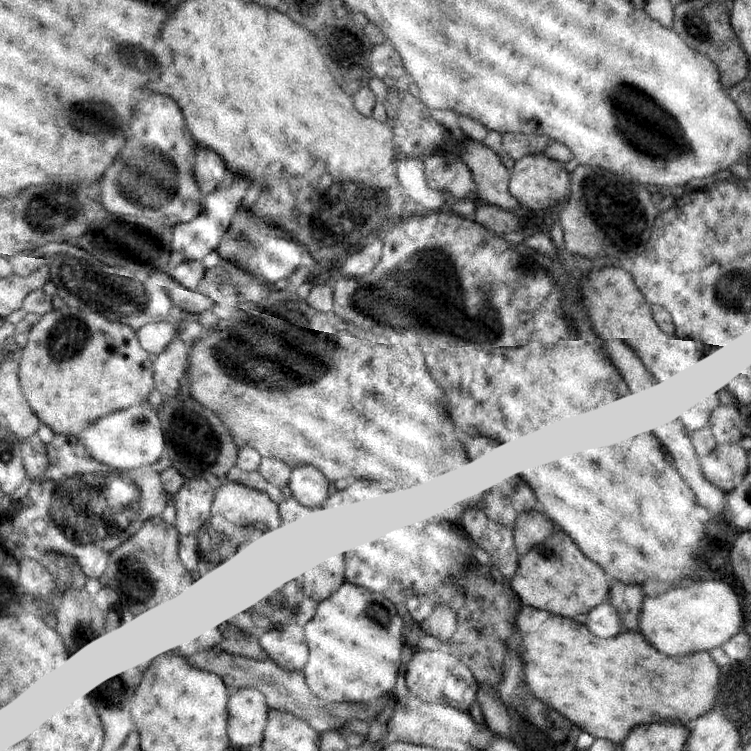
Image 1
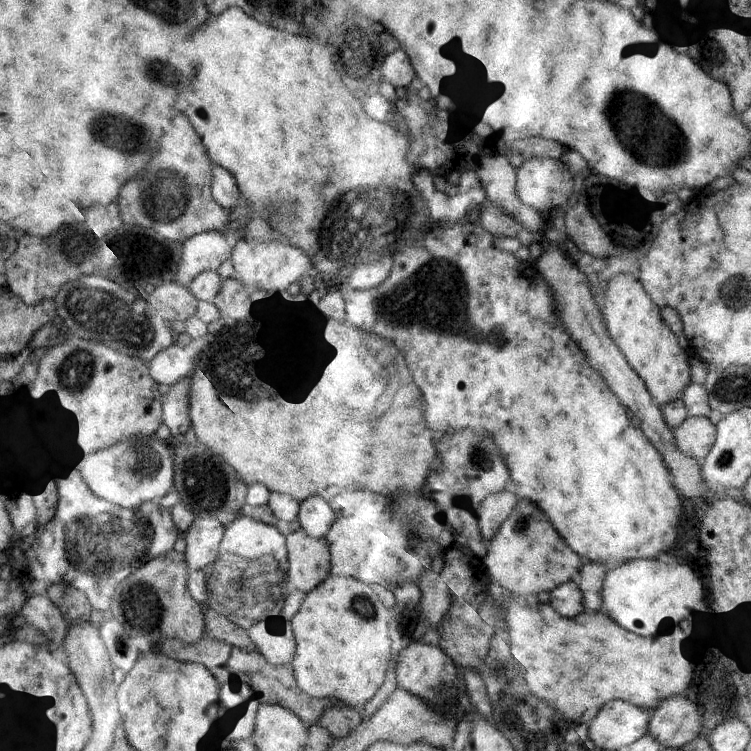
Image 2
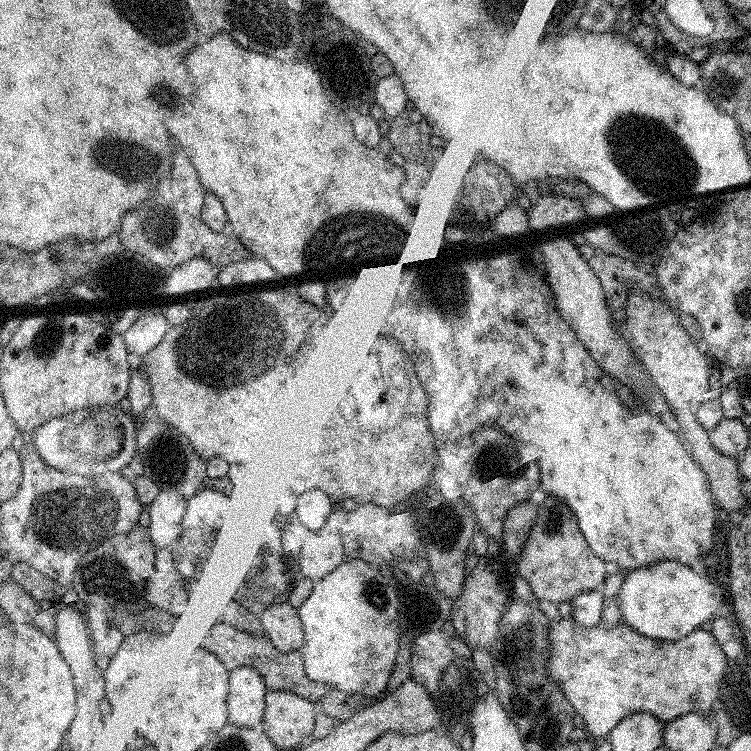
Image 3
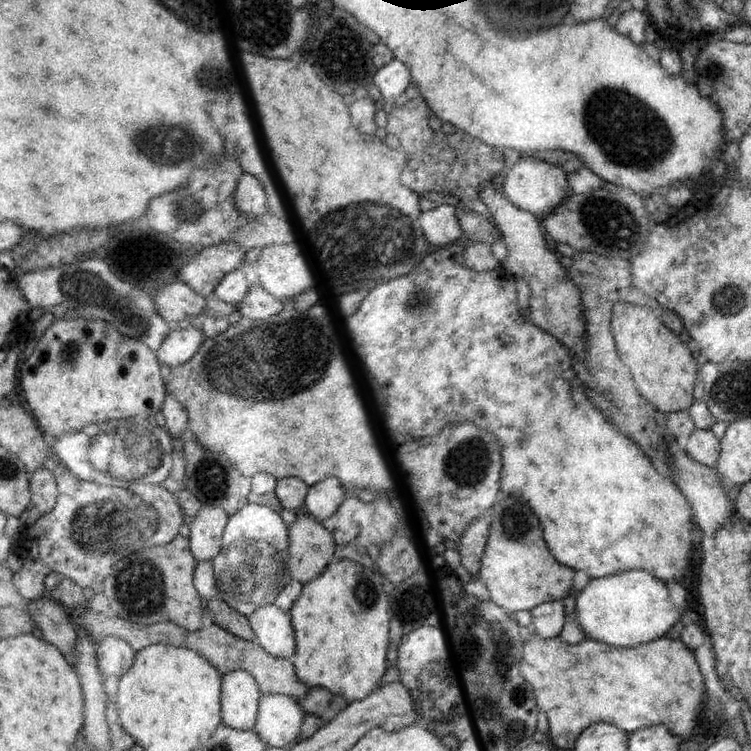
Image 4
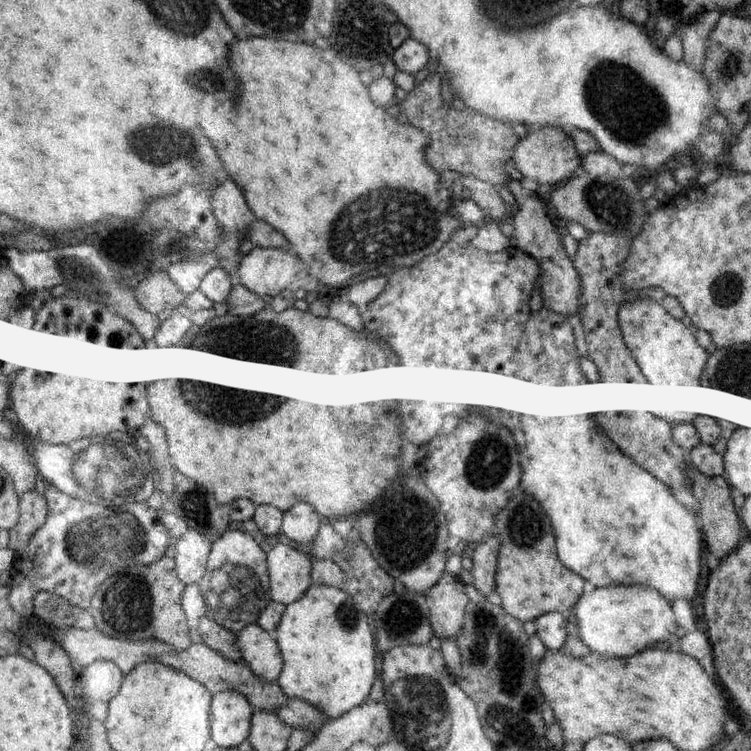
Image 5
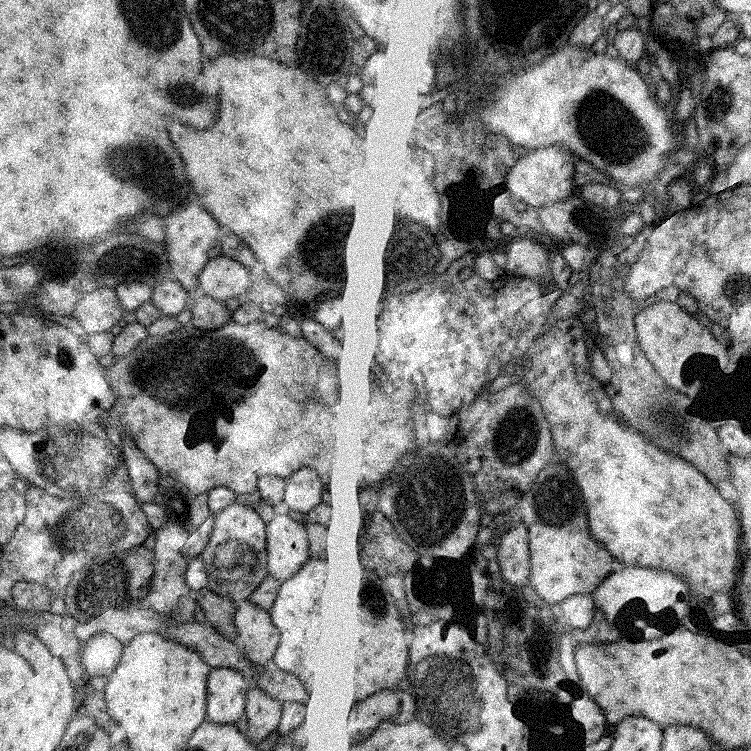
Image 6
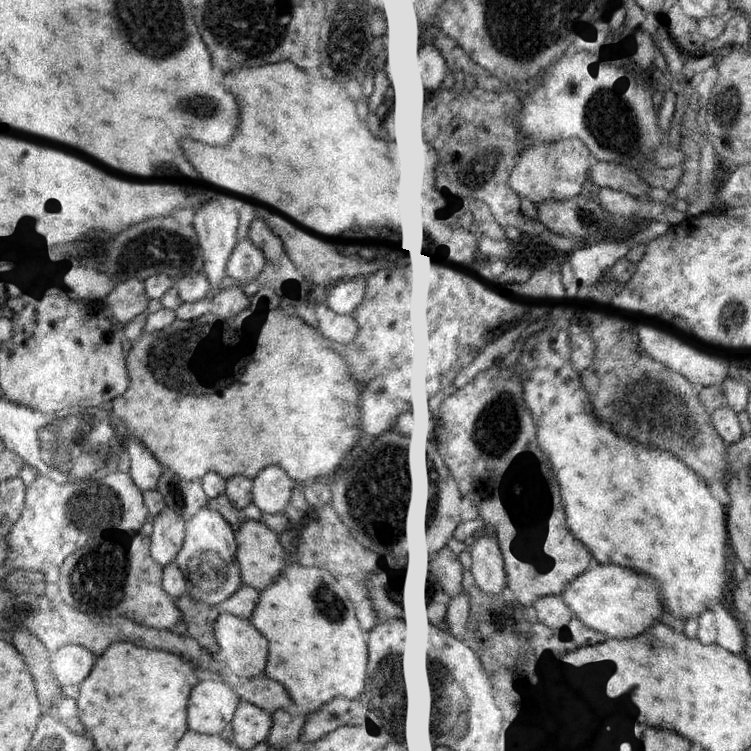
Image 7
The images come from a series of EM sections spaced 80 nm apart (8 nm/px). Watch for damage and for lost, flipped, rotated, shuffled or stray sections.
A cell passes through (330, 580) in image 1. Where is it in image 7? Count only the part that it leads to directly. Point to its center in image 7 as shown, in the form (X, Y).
(262, 558)

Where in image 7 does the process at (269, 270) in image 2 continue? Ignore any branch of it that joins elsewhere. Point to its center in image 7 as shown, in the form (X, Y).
(245, 264)

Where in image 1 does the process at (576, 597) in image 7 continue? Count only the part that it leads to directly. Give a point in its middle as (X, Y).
(685, 621)

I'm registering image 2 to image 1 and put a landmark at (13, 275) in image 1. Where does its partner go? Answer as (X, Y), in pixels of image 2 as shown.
(23, 309)

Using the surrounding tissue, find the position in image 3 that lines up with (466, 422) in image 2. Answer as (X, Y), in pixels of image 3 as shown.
(479, 432)

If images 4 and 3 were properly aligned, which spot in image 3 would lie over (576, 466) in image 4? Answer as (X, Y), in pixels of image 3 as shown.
(610, 454)

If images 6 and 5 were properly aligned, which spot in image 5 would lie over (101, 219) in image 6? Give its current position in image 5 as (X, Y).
(147, 205)

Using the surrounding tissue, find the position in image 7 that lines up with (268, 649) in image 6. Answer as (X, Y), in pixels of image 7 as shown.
(257, 659)

